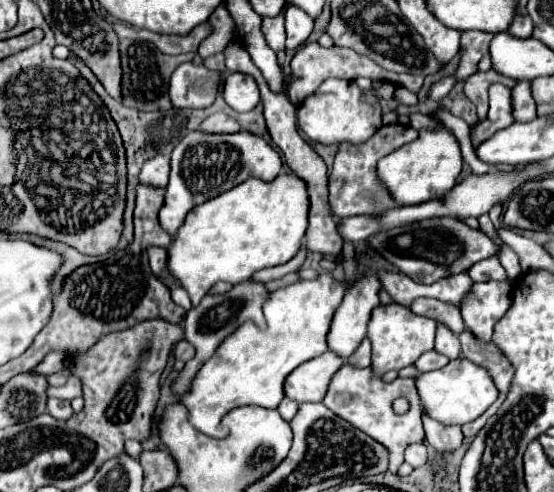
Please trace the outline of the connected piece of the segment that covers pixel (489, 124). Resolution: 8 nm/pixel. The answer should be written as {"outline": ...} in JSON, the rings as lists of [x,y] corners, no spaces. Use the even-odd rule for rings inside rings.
{"outline":[[[496,83],[496,85],[490,87],[488,117],[484,121],[476,123],[474,129],[470,131],[472,147],[478,149],[478,145],[482,141],[486,141],[486,137],[492,137],[498,129],[504,129],[512,123],[514,123],[514,119],[512,119],[512,105],[510,105],[510,89]]]}

